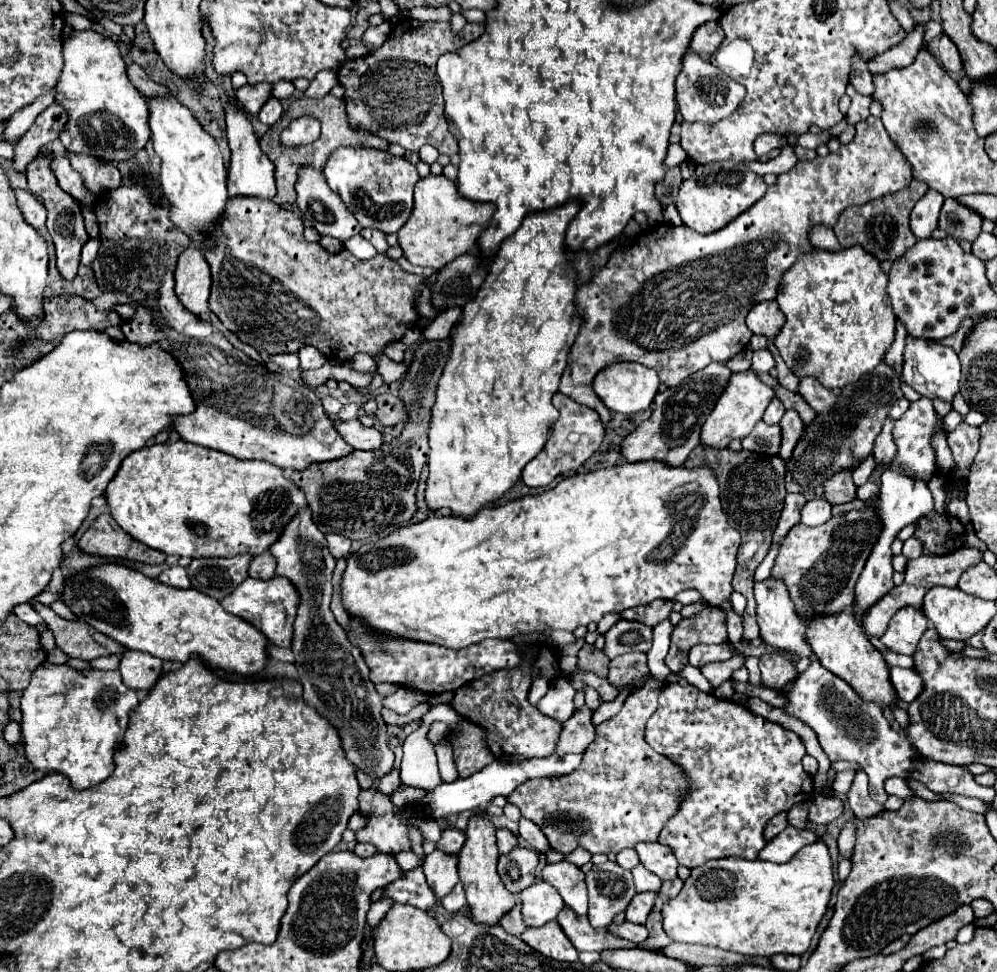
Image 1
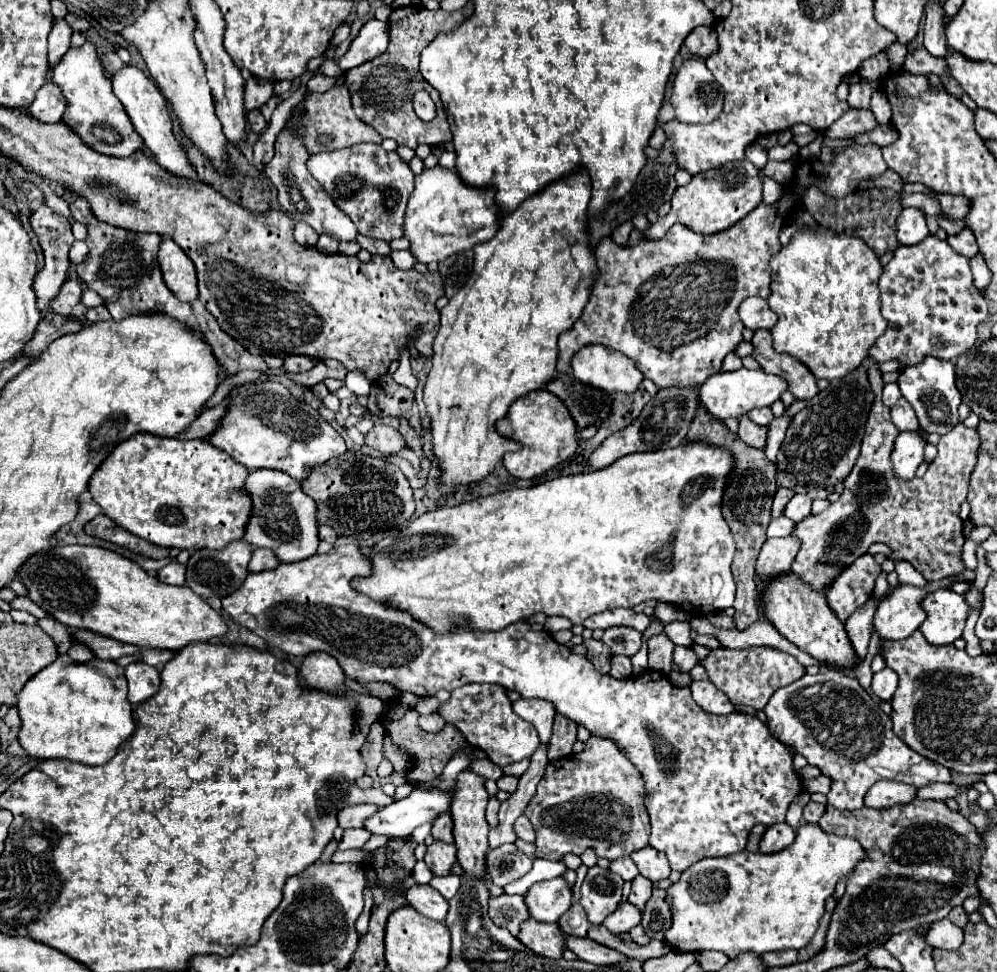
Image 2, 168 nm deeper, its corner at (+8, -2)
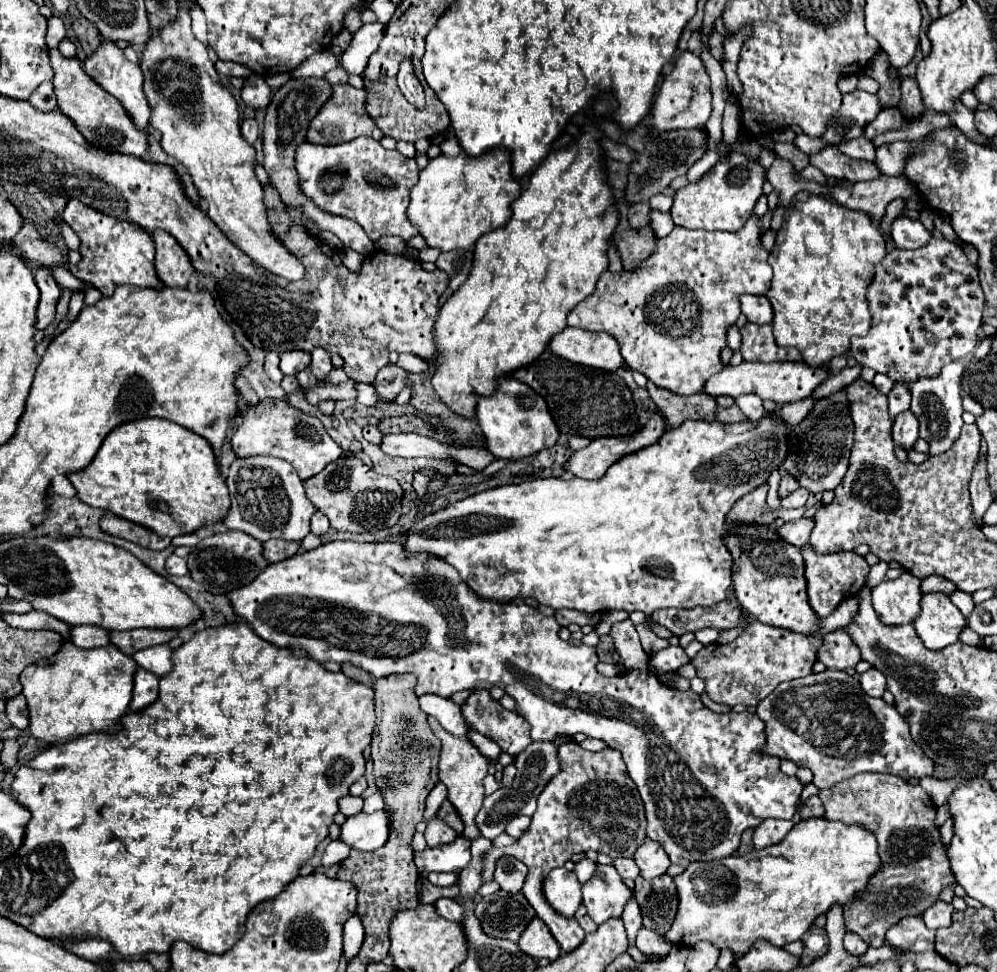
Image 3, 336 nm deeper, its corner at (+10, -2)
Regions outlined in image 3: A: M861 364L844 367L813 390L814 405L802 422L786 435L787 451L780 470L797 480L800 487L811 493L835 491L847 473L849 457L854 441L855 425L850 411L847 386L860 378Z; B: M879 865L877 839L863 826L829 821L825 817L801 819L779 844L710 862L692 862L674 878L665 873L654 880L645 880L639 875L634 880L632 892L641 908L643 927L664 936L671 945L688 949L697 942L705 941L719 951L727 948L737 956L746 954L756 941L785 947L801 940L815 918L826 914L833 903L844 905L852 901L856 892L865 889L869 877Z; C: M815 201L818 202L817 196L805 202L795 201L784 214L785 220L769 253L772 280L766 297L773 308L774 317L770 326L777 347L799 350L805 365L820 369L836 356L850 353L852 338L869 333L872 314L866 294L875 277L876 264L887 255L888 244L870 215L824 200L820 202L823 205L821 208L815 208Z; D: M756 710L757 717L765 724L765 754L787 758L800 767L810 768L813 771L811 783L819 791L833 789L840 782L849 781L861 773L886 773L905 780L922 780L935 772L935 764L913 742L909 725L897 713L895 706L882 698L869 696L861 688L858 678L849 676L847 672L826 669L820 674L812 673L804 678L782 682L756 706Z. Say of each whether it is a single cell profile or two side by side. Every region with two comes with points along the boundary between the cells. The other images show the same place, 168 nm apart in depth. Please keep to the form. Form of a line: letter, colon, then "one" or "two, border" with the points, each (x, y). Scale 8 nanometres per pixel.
A: two, border (845, 387), (843, 386), (826, 397), (820, 397), (814, 401)
B: two, border (673, 878), (677, 897), (677, 909), (674, 919), (664, 935)
C: one
D: one

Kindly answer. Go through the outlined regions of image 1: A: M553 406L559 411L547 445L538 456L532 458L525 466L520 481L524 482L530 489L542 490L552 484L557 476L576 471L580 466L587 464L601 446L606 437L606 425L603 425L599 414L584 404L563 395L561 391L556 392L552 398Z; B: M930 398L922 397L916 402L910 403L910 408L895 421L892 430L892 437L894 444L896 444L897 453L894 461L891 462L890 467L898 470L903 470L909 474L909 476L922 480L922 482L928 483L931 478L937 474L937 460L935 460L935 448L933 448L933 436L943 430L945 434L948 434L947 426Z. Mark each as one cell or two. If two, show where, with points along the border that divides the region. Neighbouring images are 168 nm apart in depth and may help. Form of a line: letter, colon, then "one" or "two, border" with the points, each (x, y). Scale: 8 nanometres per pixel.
A: one
B: one

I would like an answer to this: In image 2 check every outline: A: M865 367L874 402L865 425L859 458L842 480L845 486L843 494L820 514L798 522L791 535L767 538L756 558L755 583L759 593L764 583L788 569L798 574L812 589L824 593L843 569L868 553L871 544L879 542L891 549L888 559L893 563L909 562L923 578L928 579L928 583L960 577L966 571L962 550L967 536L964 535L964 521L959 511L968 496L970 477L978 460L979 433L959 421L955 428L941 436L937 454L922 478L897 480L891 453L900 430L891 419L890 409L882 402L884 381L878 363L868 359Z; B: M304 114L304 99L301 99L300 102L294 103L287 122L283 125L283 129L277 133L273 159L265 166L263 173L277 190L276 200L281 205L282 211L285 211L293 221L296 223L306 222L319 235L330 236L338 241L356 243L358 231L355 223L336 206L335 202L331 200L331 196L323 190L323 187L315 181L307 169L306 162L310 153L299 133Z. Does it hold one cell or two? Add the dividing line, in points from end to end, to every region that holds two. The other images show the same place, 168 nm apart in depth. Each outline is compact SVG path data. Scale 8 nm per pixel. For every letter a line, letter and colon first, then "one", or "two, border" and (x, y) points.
A: two, border (791, 534), (798, 539), (799, 547), (790, 568)
B: one

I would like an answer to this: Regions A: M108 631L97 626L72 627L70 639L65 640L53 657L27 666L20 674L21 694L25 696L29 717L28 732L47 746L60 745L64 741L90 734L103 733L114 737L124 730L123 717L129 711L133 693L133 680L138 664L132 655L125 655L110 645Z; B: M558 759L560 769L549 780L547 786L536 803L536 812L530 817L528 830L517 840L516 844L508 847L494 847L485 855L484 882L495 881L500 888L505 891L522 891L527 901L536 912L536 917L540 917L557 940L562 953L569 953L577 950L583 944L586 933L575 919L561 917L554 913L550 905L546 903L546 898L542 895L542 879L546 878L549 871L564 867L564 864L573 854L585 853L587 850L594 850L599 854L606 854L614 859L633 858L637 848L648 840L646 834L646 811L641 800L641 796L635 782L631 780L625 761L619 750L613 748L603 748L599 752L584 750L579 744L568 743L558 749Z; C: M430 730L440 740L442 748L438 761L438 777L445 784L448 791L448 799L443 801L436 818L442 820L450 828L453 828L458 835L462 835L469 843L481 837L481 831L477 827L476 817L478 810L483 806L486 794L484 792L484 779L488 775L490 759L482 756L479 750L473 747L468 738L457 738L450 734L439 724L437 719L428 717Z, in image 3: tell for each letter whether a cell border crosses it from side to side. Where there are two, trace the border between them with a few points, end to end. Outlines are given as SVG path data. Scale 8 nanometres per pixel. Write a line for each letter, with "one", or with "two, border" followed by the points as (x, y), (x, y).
A: two, border (68, 640), (83, 649), (109, 644)
B: two, border (494, 879), (492, 876), (495, 861), (503, 854), (516, 857), (527, 868), (522, 890)
C: two, border (448, 799), (461, 821), (463, 826), (462, 834)

